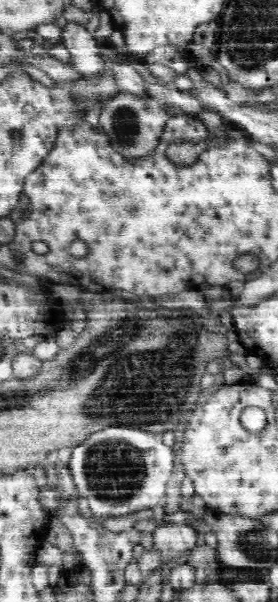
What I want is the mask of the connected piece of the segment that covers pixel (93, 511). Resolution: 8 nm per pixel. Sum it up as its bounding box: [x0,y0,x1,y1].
[66,426,173,519]

